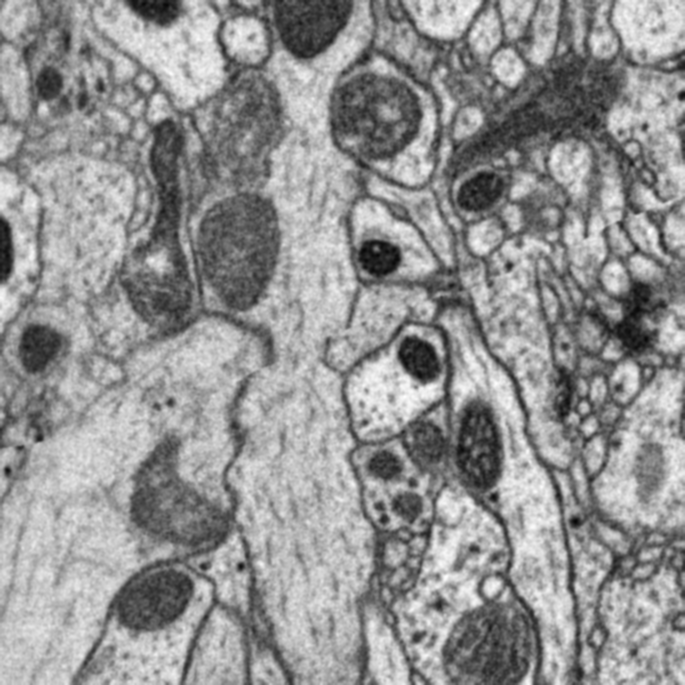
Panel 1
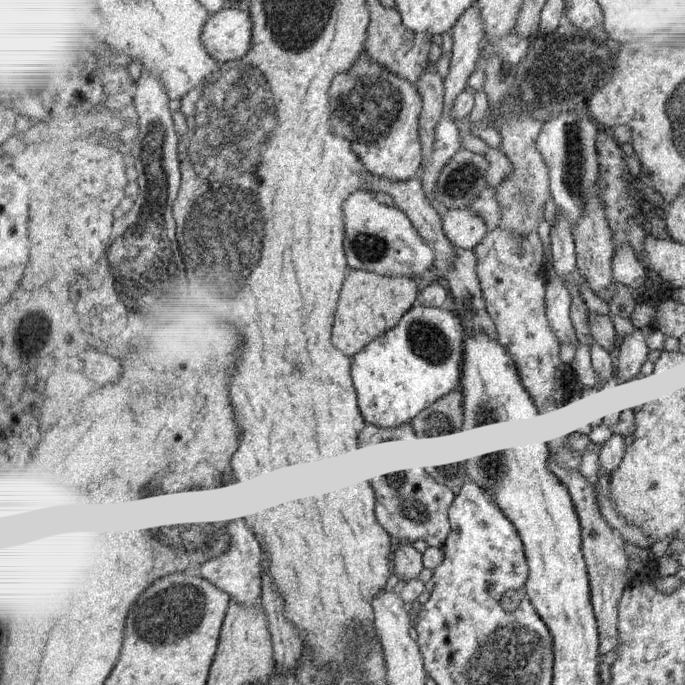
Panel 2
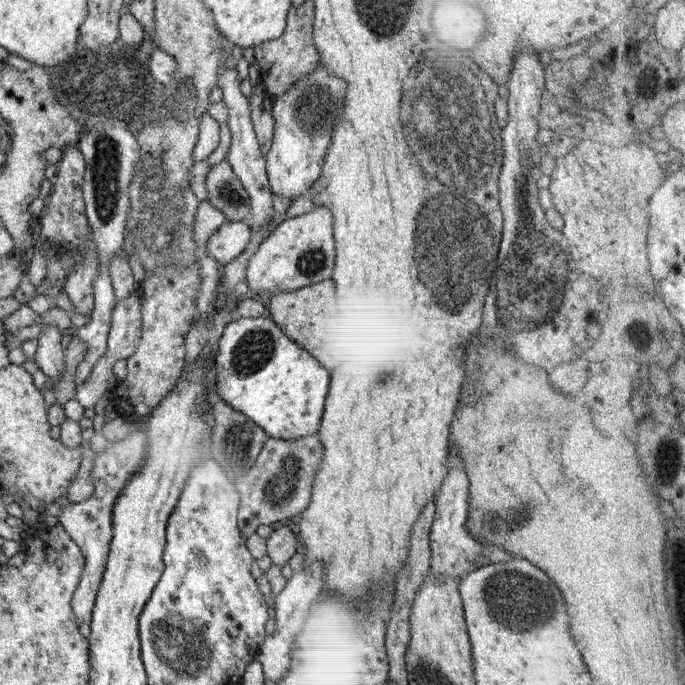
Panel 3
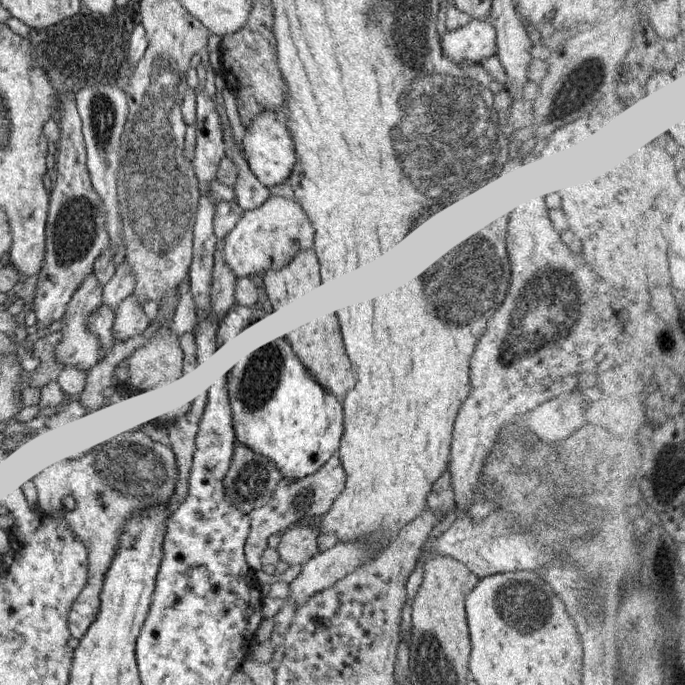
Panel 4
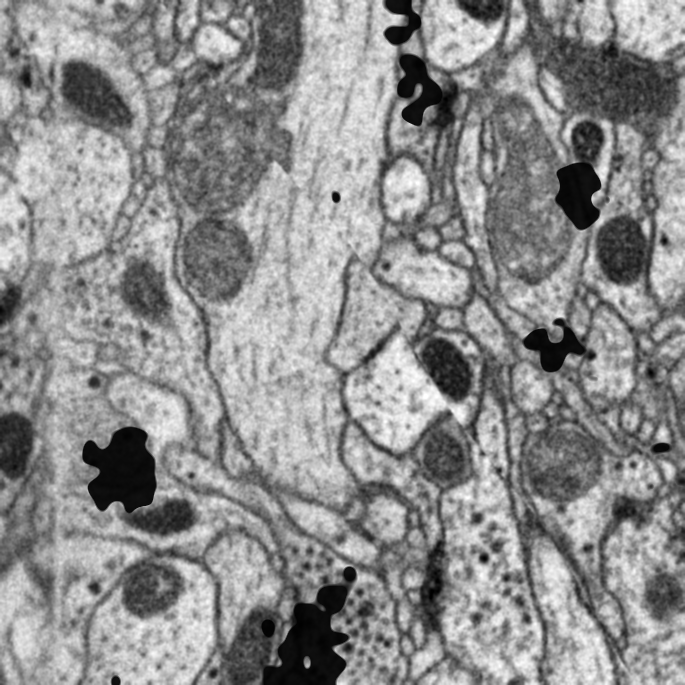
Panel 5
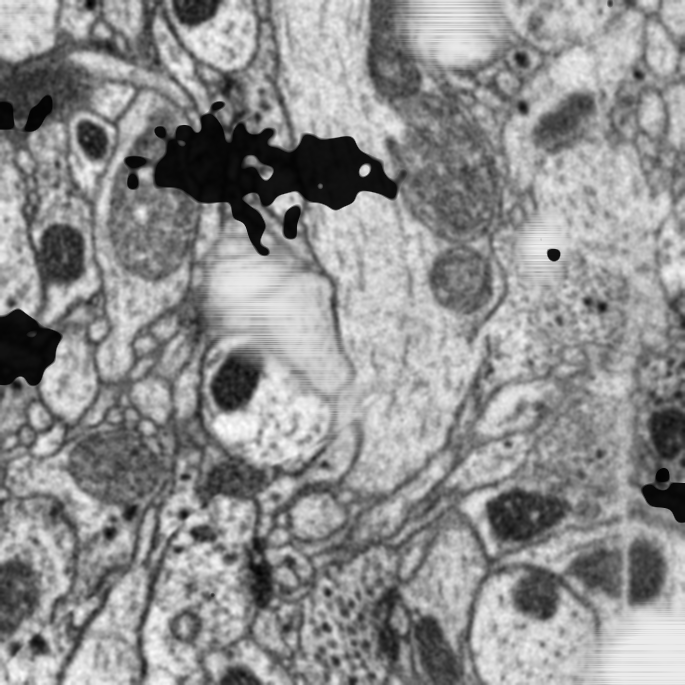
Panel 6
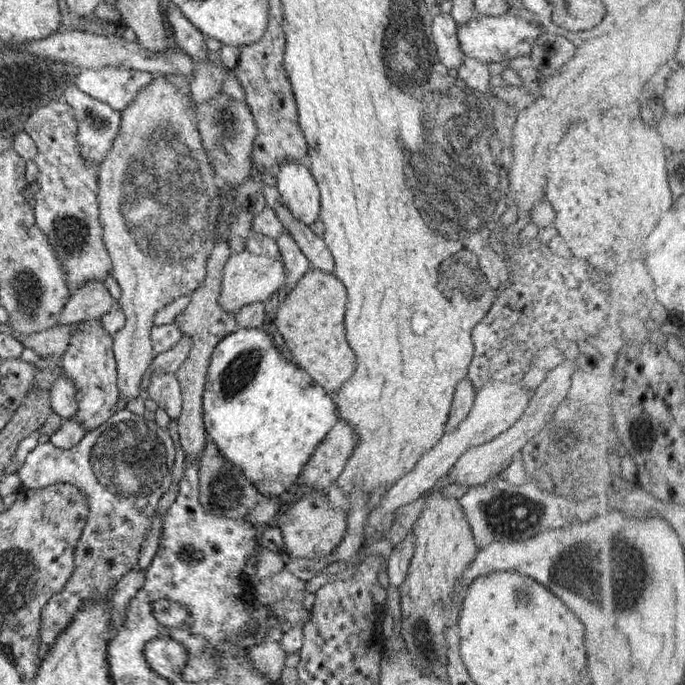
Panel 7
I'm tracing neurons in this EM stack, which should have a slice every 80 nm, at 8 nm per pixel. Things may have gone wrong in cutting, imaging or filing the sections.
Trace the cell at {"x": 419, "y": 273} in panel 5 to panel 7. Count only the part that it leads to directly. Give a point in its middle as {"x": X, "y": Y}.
{"x": 245, "y": 280}

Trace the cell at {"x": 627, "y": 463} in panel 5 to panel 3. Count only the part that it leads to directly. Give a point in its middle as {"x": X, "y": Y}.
{"x": 89, "y": 524}

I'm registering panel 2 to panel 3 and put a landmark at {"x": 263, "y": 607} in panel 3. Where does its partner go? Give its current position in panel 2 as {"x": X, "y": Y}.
{"x": 426, "y": 619}

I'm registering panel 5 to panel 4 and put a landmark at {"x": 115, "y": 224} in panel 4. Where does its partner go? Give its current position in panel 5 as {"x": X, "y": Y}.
{"x": 580, "y": 250}

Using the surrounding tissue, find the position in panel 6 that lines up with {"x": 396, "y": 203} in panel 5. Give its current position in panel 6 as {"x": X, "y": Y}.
{"x": 290, "y": 197}

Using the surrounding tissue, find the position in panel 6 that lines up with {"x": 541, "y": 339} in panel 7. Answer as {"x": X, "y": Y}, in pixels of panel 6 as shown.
{"x": 558, "y": 339}

